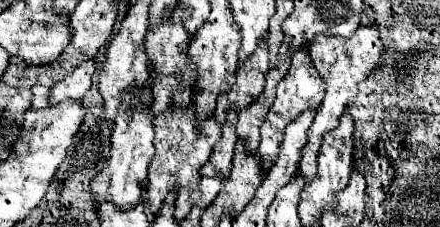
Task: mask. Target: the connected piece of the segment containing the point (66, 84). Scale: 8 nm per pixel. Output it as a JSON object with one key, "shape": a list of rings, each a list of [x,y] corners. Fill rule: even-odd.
{"shape":[[[95,60],[83,62],[81,66],[77,66],[77,70],[73,70],[73,74],[69,74],[61,82],[57,82],[57,86],[53,86],[49,90],[49,106],[55,106],[65,100],[81,100],[83,94],[93,84],[93,76],[97,70],[95,66],[97,66]]]}

